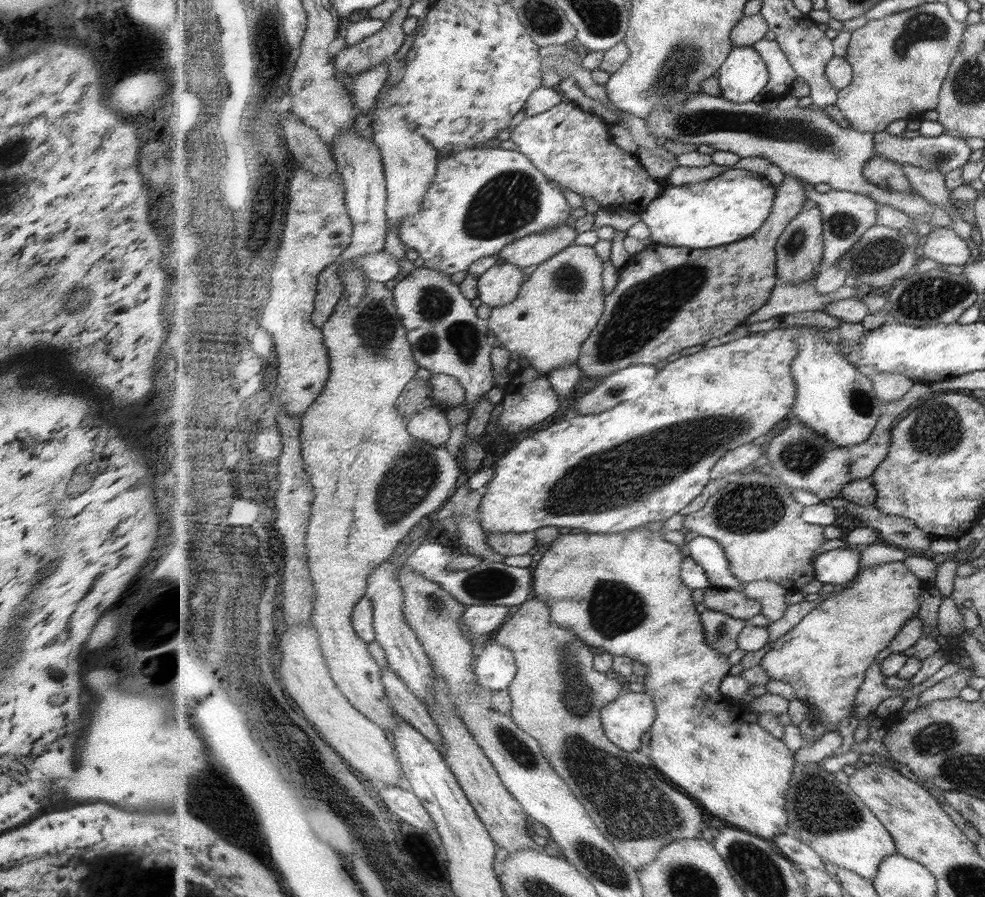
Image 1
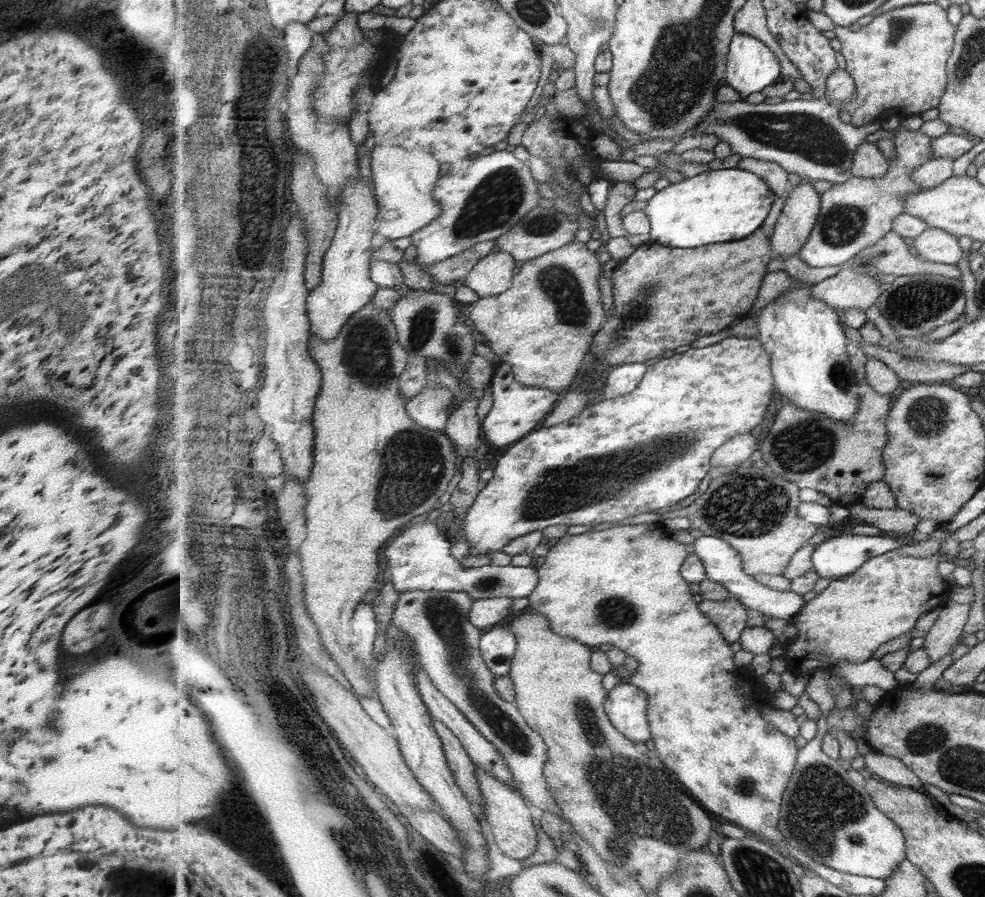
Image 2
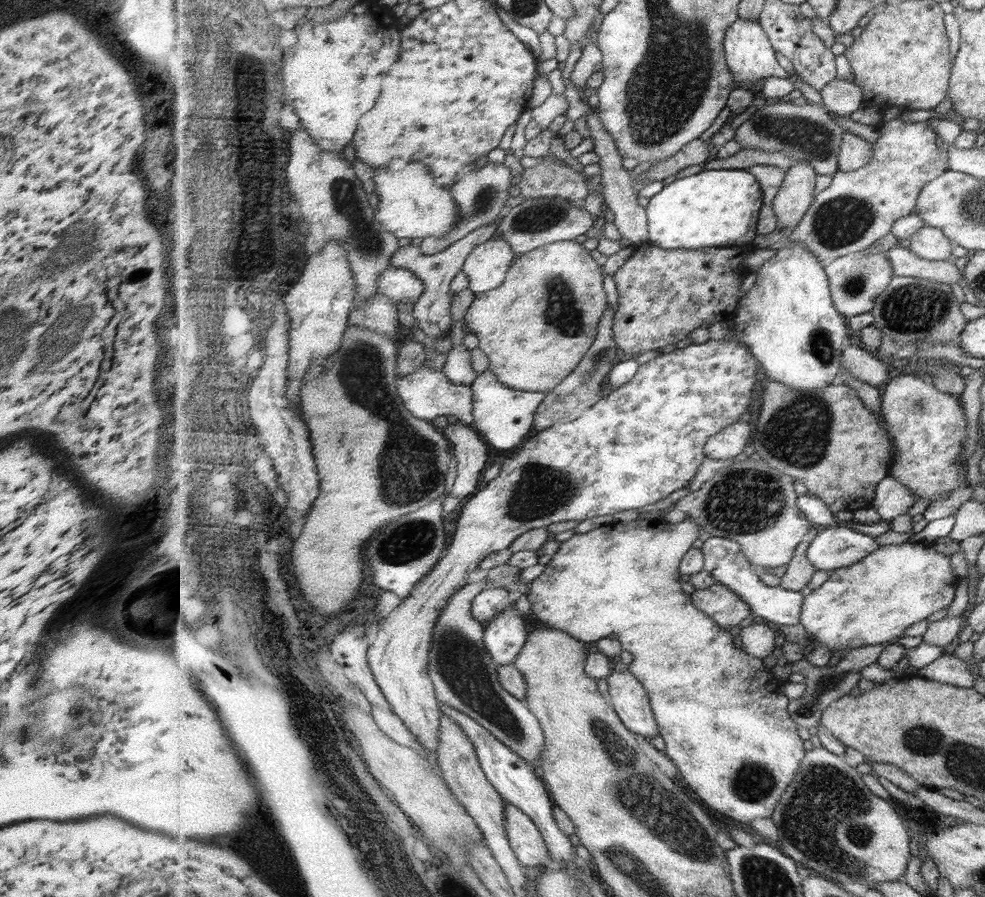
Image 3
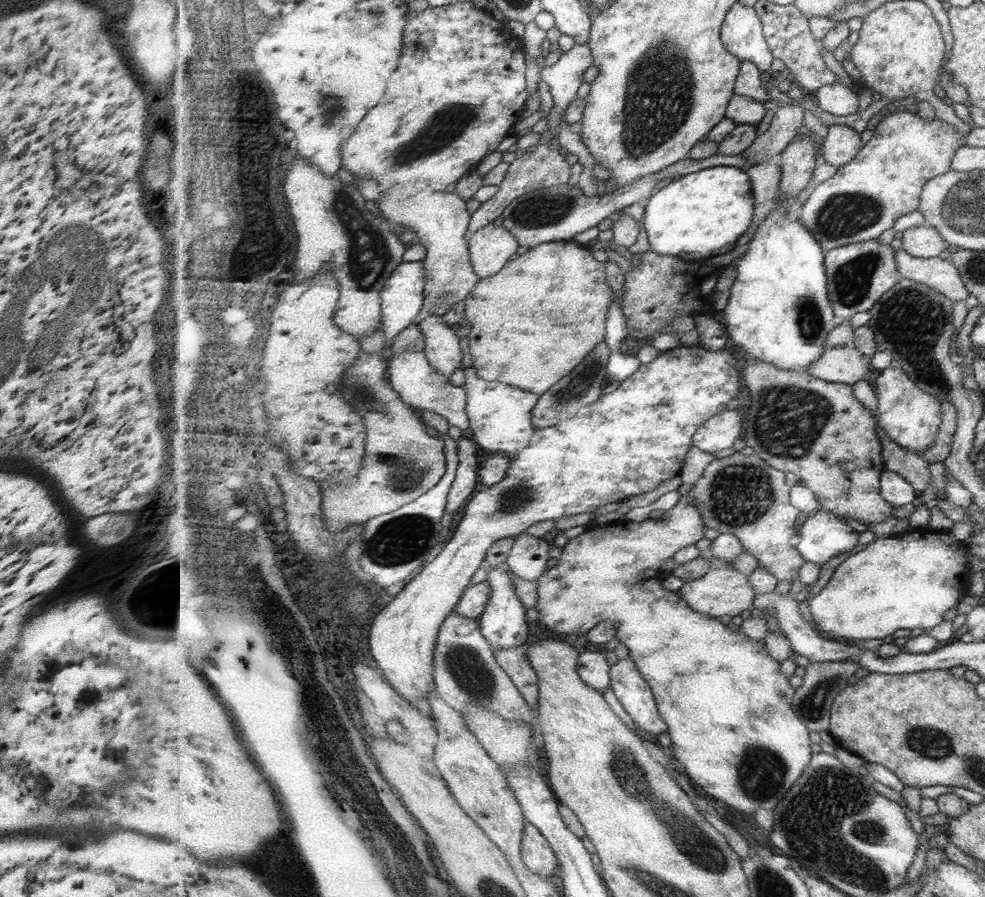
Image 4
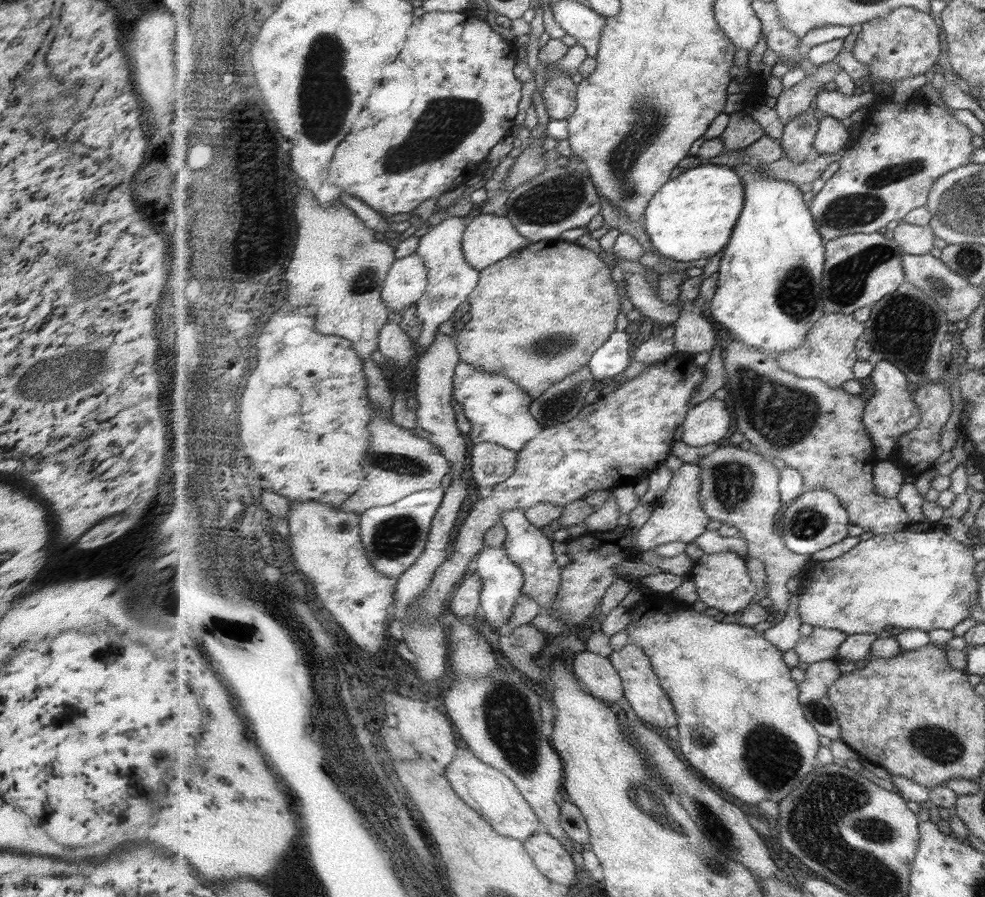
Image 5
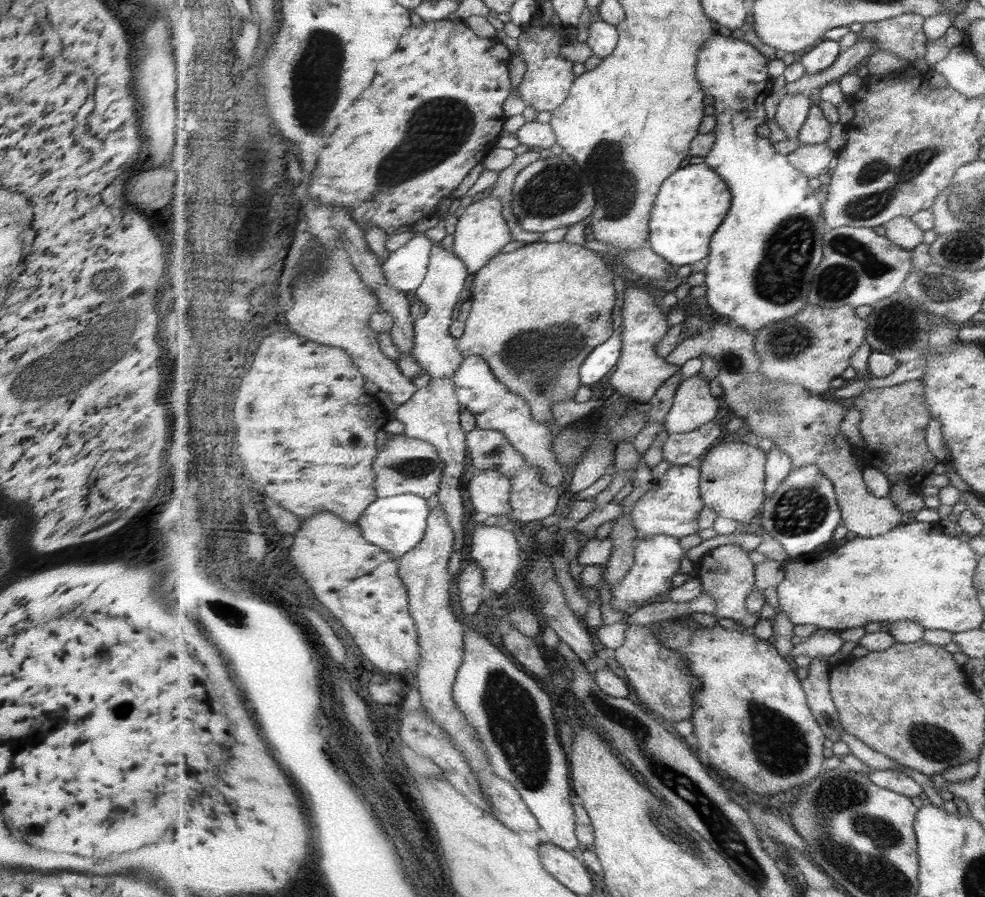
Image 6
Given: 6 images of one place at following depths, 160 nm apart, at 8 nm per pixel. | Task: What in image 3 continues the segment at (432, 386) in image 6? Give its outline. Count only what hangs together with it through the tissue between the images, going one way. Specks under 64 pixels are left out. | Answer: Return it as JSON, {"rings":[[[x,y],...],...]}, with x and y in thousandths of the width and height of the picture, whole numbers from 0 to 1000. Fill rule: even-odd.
{"rings":[[[557,176],[533,188],[525,207],[529,210],[528,216],[537,222],[568,219],[590,226],[599,217],[592,200],[592,194],[587,194],[577,184],[570,184],[570,178]],[[509,243],[505,247],[499,247],[499,250],[478,259],[476,263],[469,265],[456,278],[450,280],[450,282],[434,285],[429,283],[426,274],[413,273],[412,275],[407,275],[400,283],[399,295],[401,298],[419,302],[430,314],[431,323],[419,341],[419,352],[425,359],[425,366],[429,368],[435,378],[444,379],[445,377],[443,386],[446,392],[455,395],[461,385],[457,378],[459,361],[462,358],[459,353],[459,341],[462,331],[458,321],[459,312],[462,312],[462,309],[470,302],[476,284],[482,280],[484,274],[506,264],[508,247]]]}

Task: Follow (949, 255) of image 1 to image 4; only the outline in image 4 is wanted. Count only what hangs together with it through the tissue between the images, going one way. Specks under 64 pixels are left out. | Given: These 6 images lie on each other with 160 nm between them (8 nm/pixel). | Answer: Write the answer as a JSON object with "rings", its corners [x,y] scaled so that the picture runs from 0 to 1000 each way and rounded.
{"rings":[[[944,250],[926,254],[915,261],[916,274],[922,282],[931,288],[949,288],[955,285],[963,271],[957,262]]]}

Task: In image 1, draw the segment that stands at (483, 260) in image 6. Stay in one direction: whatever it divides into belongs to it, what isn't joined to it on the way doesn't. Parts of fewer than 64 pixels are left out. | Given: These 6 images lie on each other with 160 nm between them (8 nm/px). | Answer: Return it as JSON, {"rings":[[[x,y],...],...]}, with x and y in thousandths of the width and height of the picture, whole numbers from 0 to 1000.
{"rings":[[[518,292],[501,295],[486,310],[485,332],[499,344],[523,337],[531,315],[535,313],[535,307],[531,305],[529,298]]]}

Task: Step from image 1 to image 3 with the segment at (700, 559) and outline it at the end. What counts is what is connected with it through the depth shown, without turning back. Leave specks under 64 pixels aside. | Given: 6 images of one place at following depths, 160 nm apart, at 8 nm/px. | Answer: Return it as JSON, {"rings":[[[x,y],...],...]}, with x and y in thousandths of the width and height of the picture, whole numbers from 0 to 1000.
{"rings":[[[722,598],[715,604],[712,613],[716,619],[715,635],[721,638],[729,649],[732,649],[758,670],[765,686],[772,687],[777,693],[781,693],[785,698],[812,695],[814,676],[818,664],[793,653],[779,653],[774,648],[770,635],[756,621],[752,606],[747,602]]]}

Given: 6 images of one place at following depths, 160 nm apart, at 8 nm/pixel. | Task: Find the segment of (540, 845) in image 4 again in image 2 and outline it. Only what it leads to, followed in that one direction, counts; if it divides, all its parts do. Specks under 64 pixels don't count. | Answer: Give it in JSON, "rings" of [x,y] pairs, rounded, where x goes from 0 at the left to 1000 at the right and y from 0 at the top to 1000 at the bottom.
{"rings":[[[483,853],[483,866],[491,887],[491,914],[496,919],[502,936],[513,954],[531,960],[543,952],[546,946],[547,921],[540,909],[542,901],[534,890],[518,874],[509,870],[501,862],[494,861],[490,855]]]}

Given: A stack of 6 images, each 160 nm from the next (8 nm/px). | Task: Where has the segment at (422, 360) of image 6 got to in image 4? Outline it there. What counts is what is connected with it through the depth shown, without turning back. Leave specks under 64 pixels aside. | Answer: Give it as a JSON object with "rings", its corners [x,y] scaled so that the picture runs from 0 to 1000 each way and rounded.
{"rings":[[[455,211],[448,214],[436,212],[432,216],[418,220],[410,220],[407,213],[399,213],[388,217],[383,226],[389,243],[421,259],[428,274],[434,276],[435,285],[430,291],[435,310],[434,327],[426,350],[427,353],[434,351],[450,353],[461,339],[471,336],[488,312],[478,292],[474,265],[479,239],[474,236],[474,224]]]}

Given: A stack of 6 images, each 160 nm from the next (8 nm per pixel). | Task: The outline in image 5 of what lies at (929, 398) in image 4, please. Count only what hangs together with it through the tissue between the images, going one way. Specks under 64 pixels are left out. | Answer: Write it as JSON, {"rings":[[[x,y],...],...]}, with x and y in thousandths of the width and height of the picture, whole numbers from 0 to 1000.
{"rings":[[[894,401],[888,406],[884,420],[888,437],[879,452],[876,473],[886,488],[890,511],[898,514],[907,506],[913,489],[917,489],[917,485],[923,485],[933,476],[935,456],[928,445],[930,430],[924,426],[920,416],[912,407]]]}

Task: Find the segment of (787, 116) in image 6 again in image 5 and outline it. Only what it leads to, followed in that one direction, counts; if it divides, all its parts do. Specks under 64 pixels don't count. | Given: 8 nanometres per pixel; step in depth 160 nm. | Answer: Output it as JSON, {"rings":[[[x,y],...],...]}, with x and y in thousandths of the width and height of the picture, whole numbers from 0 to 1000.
{"rings":[[[820,123],[808,129],[801,138],[797,138],[796,151],[792,159],[797,172],[807,183],[818,181],[820,175],[826,173],[826,161],[830,154],[832,134]]]}

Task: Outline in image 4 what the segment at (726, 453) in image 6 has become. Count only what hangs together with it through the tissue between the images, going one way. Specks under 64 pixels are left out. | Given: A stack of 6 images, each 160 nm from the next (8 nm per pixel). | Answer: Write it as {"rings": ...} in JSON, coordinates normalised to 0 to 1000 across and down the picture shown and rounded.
{"rings":[[[750,504],[743,508],[726,512],[714,525],[713,532],[702,547],[705,563],[714,574],[718,589],[725,589],[736,595],[744,595],[754,605],[755,613],[771,624],[773,632],[779,634],[785,642],[794,647],[809,647],[811,635],[817,624],[810,611],[803,608],[803,600],[810,595],[811,573],[813,570],[803,559],[803,544],[799,540],[798,526],[782,520],[775,511],[754,508]]]}

